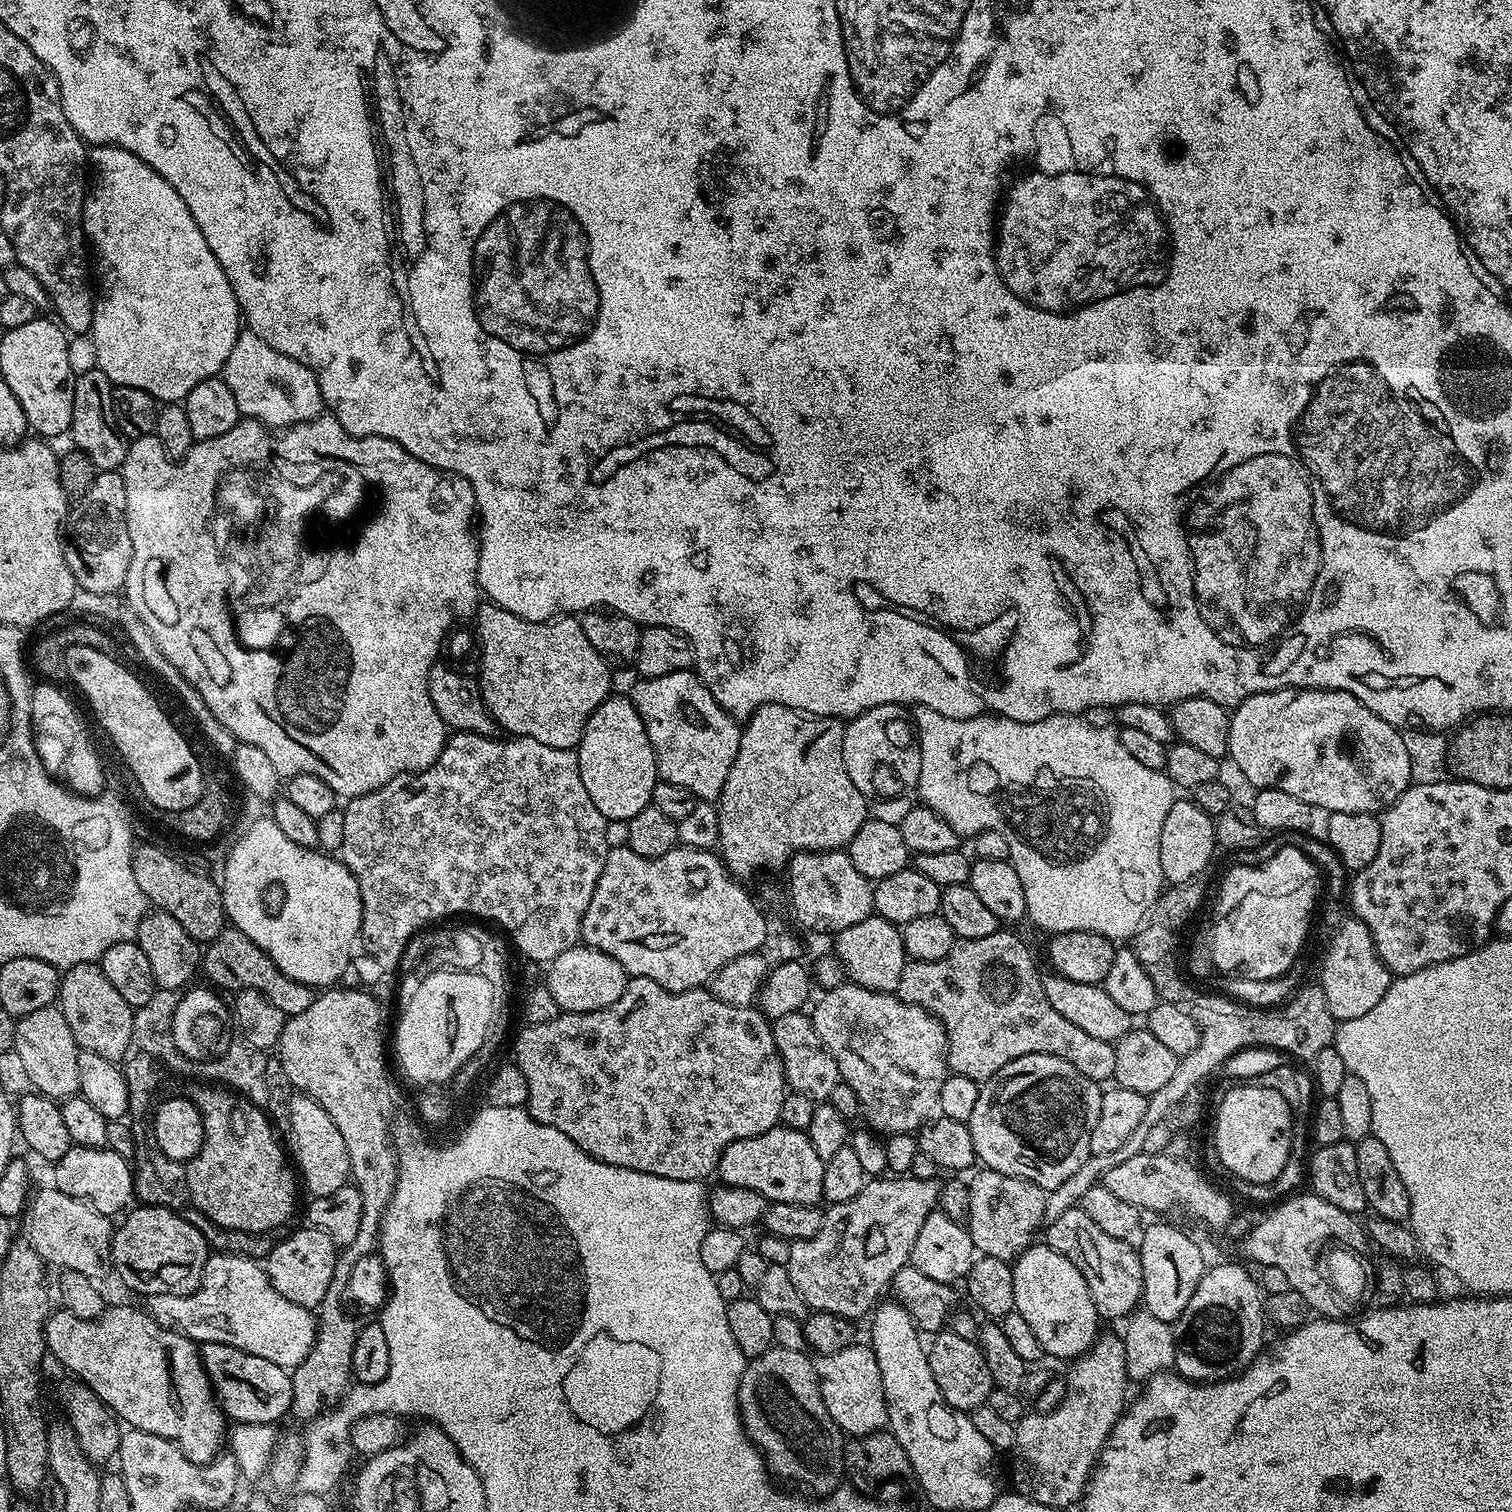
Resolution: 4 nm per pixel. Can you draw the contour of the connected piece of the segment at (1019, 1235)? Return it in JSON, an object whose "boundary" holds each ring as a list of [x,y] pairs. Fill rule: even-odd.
{"boundary":[[[984,1168],[968,1184],[970,1210],[966,1227],[972,1247],[980,1256],[1002,1258],[1012,1262],[1032,1247],[1036,1227],[1044,1224],[1043,1210],[1046,1208],[1048,1192],[1026,1178],[1010,1174],[998,1174]]]}

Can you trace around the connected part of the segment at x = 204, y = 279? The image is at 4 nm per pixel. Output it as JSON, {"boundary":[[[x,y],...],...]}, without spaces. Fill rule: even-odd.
{"boundary":[[[96,146],[90,152],[91,167],[96,167],[96,185],[91,185],[84,201],[84,234],[85,237],[96,247],[96,252],[100,257],[95,257],[94,268],[100,271],[100,288],[98,284],[98,295],[95,297],[94,318],[92,319],[92,331],[90,339],[96,347],[95,367],[106,374],[106,378],[111,380],[113,385],[134,386],[138,390],[146,390],[158,402],[180,402],[184,397],[198,386],[198,382],[211,380],[219,377],[224,371],[226,358],[230,358],[230,350],[234,350],[234,342],[240,337],[242,331],[242,317],[240,307],[234,298],[234,290],[210,246],[206,246],[206,238],[202,238],[202,230],[198,230],[198,222],[194,222],[194,214],[182,202],[178,190],[166,182],[146,162],[139,160],[134,154],[130,154],[121,148],[111,146]]]}

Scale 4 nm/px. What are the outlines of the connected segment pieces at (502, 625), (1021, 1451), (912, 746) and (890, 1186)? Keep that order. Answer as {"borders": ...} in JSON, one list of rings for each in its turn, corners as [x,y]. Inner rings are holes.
{"borders":[[[[484,602],[479,605],[478,611],[475,613],[476,628],[480,631],[480,642],[478,638],[478,652],[480,648],[480,676],[478,675],[478,687],[480,696],[484,699],[484,705],[490,710],[490,714],[495,718],[497,725],[501,729],[506,728],[507,733],[513,734],[515,737],[529,736],[532,740],[542,742],[542,746],[550,746],[551,748],[575,749],[581,738],[584,736],[584,726],[594,714],[594,710],[598,710],[598,706],[602,701],[607,700],[612,688],[612,672],[608,669],[609,661],[601,656],[598,650],[594,650],[594,646],[590,646],[590,638],[586,638],[586,634],[582,630],[579,619],[572,614],[564,614],[559,618],[551,620],[543,620],[542,622],[530,622],[518,618],[514,614],[510,614],[505,608],[491,602]]],[[[1101,1335],[1088,1351],[1075,1357],[1067,1368],[1068,1380],[1066,1379],[1064,1395],[1061,1396],[1059,1404],[1051,1410],[1032,1410],[1023,1415],[1016,1424],[1016,1442],[1010,1452],[1011,1487],[1021,1496],[1030,1498],[1034,1502],[1042,1502],[1042,1506],[1054,1506],[1057,1510],[1064,1510],[1075,1500],[1077,1503],[1083,1497],[1092,1469],[1100,1459],[1100,1451],[1103,1450],[1112,1428],[1116,1425],[1117,1416],[1126,1407],[1124,1391],[1127,1390],[1128,1384],[1130,1385],[1130,1377],[1126,1370],[1126,1350],[1123,1339],[1119,1335]]],[[[879,704],[860,716],[853,717],[845,727],[843,736],[843,762],[850,780],[865,796],[896,796],[908,791],[918,780],[922,770],[922,756],[909,724],[896,717],[902,710],[898,704]]],[[[896,1174],[888,1178],[892,1180],[884,1179],[869,1179],[867,1186],[862,1190],[862,1194],[858,1194],[858,1198],[850,1198],[850,1202],[834,1204],[827,1209],[824,1225],[822,1230],[818,1230],[818,1234],[814,1234],[805,1240],[793,1240],[787,1245],[788,1260],[786,1259],[786,1267],[788,1273],[794,1282],[794,1286],[798,1286],[798,1294],[802,1294],[802,1298],[807,1302],[812,1312],[829,1312],[835,1316],[841,1316],[843,1320],[859,1321],[859,1316],[865,1315],[864,1317],[867,1317],[877,1307],[878,1301],[881,1299],[879,1296],[886,1292],[886,1289],[891,1285],[894,1274],[898,1274],[898,1270],[909,1267],[914,1242],[918,1242],[918,1230],[922,1230],[922,1222],[926,1222],[928,1215],[937,1207],[941,1185],[935,1184],[932,1180],[919,1180],[916,1174]]]]}

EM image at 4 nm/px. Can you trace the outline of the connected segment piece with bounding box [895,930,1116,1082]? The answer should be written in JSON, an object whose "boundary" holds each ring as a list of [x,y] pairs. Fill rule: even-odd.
{"boundary":[[[1007,930],[995,932],[986,938],[957,939],[950,954],[934,962],[908,960],[895,995],[900,997],[903,1004],[917,1004],[919,1008],[924,1008],[942,1025],[944,1033],[948,1035],[948,1066],[955,1075],[983,1082],[998,1074],[1002,1066],[1014,1062],[1014,1058],[1022,1058],[1026,1054],[1050,1054],[1070,1062],[1070,1066],[1074,1066],[1074,1070],[1085,1081],[1111,1081],[1114,1077],[1115,1044],[1102,1042],[1099,1038],[1078,1030],[1078,1026],[1066,1022],[1066,1018],[1062,1018],[1062,1014],[1058,1014],[1058,1010],[1054,1010],[1054,1006],[1046,1002],[1042,972],[1036,969],[1036,960],[1032,957],[1031,950]],[[995,964],[1000,968],[1009,968],[1016,975],[1016,989],[1005,1000],[995,1000],[991,990],[984,985],[984,975]]]}

